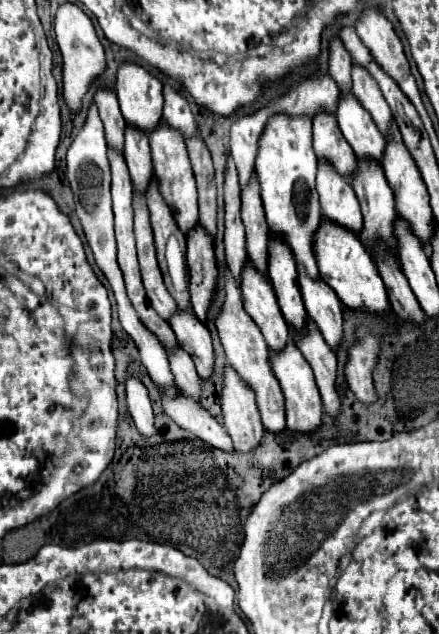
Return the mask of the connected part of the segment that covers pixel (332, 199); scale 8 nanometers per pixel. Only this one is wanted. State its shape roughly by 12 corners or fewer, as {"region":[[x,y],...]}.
{"region":[[318,164],[324,220],[356,234],[362,212],[352,186]]}

